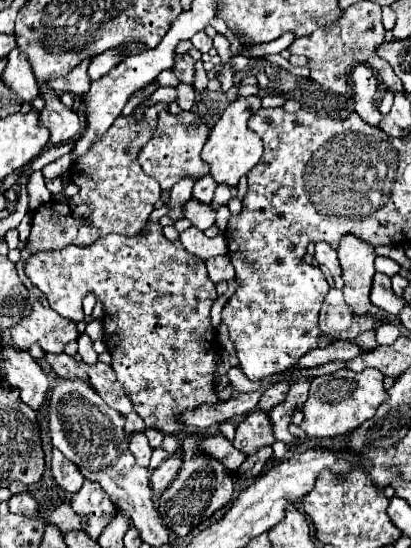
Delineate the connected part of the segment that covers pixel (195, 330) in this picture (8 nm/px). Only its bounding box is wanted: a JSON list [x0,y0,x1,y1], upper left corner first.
[26,223,220,435]

